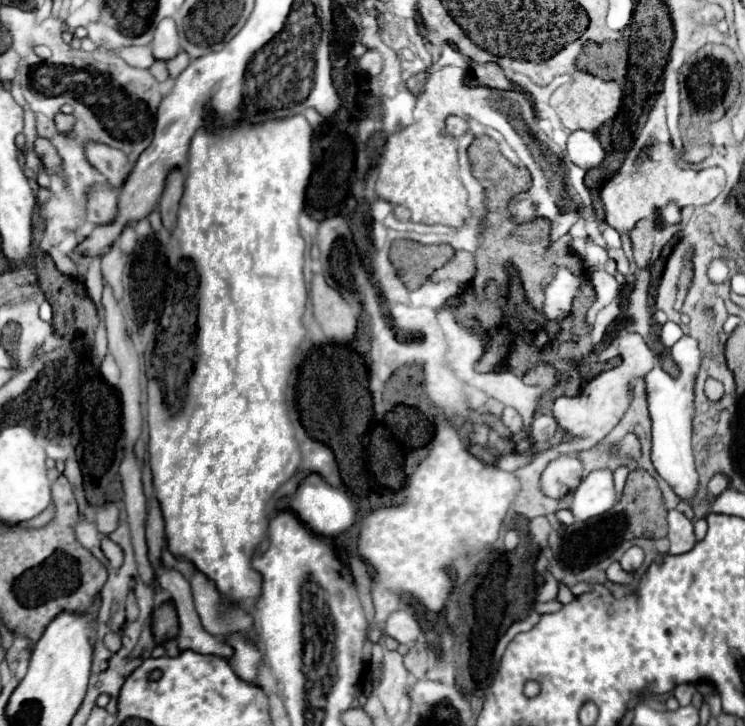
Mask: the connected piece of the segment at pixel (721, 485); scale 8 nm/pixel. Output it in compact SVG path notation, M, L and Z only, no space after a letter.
M715 475L711 481L709 481L709 499L715 499L723 489L727 487L727 479L723 475Z

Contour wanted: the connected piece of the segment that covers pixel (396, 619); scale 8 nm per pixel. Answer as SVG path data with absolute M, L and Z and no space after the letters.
M405 611L391 613L391 617L387 619L385 633L391 635L393 639L397 639L399 643L405 643L405 645L413 645L413 643L421 641L421 637L423 637L419 621Z

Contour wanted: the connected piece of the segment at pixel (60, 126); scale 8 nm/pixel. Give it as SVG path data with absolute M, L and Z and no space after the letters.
M55 115L55 127L63 135L71 135L75 127L75 117L73 115Z

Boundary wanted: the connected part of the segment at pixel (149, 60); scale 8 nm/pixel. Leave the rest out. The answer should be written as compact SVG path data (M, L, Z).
M125 47L117 51L119 57L123 57L133 67L151 67L155 63L153 51L149 47Z

